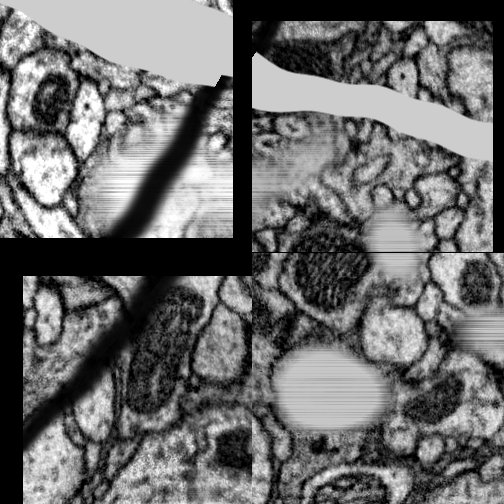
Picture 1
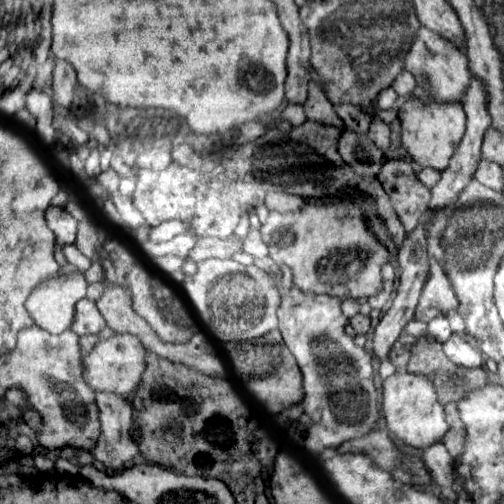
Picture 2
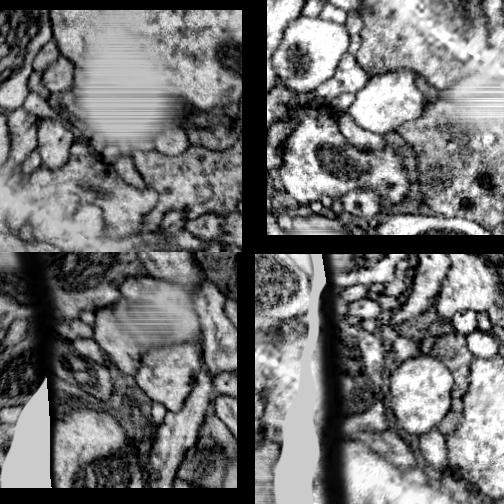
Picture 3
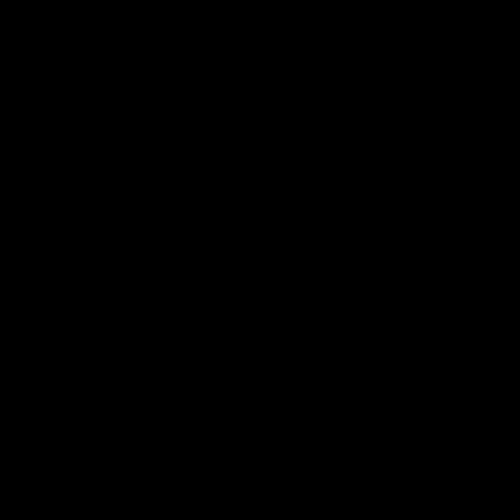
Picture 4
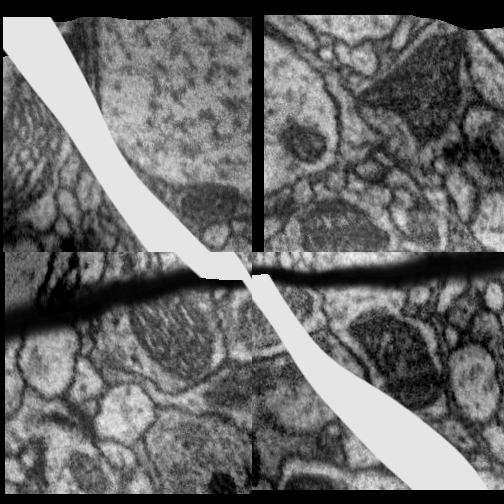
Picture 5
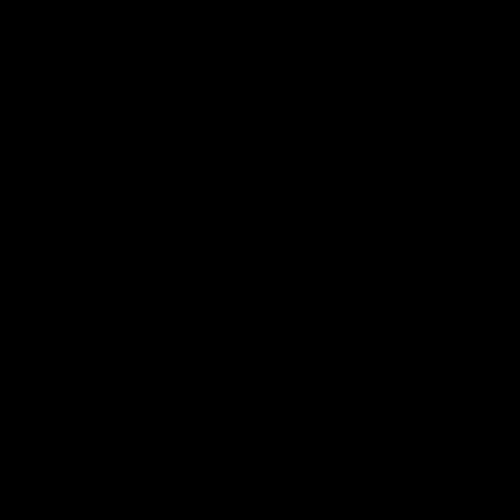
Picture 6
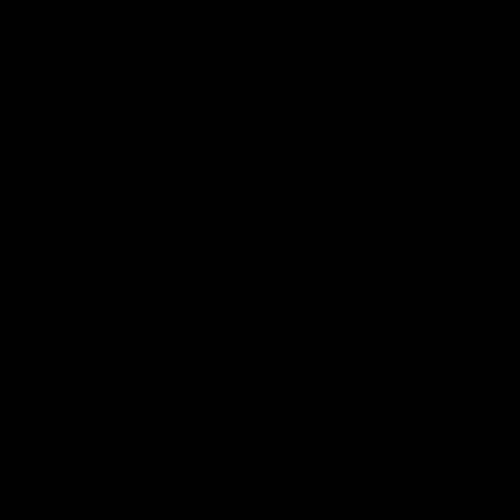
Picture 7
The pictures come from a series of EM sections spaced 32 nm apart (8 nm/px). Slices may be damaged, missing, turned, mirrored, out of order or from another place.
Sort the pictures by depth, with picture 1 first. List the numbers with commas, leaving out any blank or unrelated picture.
1, 3, 5, 2

